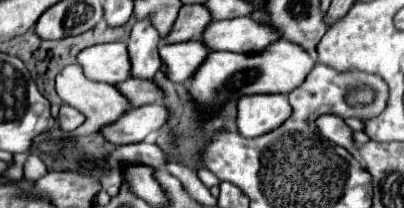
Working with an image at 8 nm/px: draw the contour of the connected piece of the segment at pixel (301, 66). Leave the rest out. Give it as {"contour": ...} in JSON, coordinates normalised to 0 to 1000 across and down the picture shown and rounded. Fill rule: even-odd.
{"contour":[[[696,183],[636,260],[582,260],[582,250],[522,250],[507,298],[483,337],[463,404],[463,442],[488,510],[493,567],[512,577],[537,548],[567,481],[621,452],[715,452],[730,433],[770,346],[780,288],[745,240],[735,212]]]}

